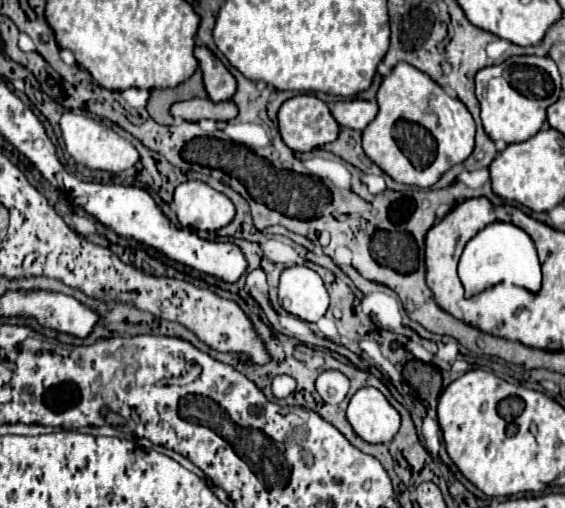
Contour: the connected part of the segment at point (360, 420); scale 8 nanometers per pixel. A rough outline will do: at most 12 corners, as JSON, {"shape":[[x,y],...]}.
{"shape":[[375,387],[349,401],[367,443],[391,443],[401,417]]}

